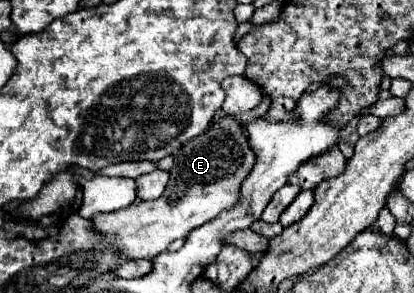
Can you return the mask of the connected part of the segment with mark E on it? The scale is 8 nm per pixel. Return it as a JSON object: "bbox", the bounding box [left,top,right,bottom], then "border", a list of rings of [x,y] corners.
{"bbox":[93,117,255,259],"border":[[[219,117],[203,135],[197,135],[191,139],[191,143],[185,143],[179,149],[161,199],[95,215],[93,225],[115,243],[119,253],[131,259],[153,259],[175,239],[185,239],[193,229],[209,223],[221,211],[237,207],[241,199],[241,185],[251,173],[253,165],[255,153],[249,147],[243,125],[235,117]]]}

